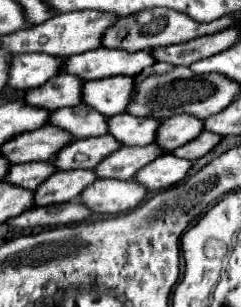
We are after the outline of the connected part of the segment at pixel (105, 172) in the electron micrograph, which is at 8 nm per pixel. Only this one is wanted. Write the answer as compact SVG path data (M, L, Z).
M147 144L143 148L119 148L113 154L109 154L103 162L97 164L97 176L99 178L117 178L117 180L131 180L145 164L153 162L157 156L163 156L167 152L161 152L161 148L157 148L157 144Z

